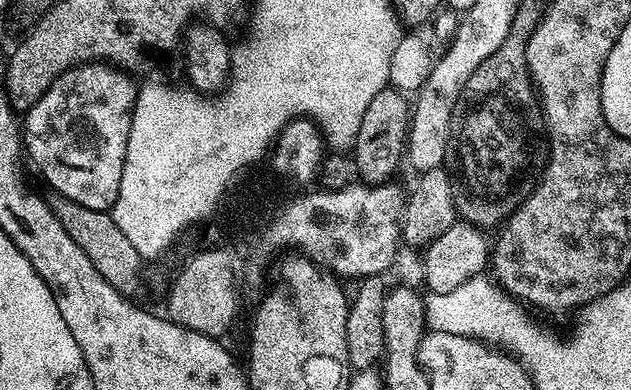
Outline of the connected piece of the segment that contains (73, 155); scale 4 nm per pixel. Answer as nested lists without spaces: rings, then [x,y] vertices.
[[[80,62],[49,86],[49,90],[33,105],[21,124],[21,140],[25,152],[31,155],[41,175],[47,179],[47,188],[65,198],[101,212],[112,211],[120,203],[121,170],[125,166],[125,150],[131,129],[131,115],[135,109],[136,81],[131,81],[126,71],[107,62]]]

